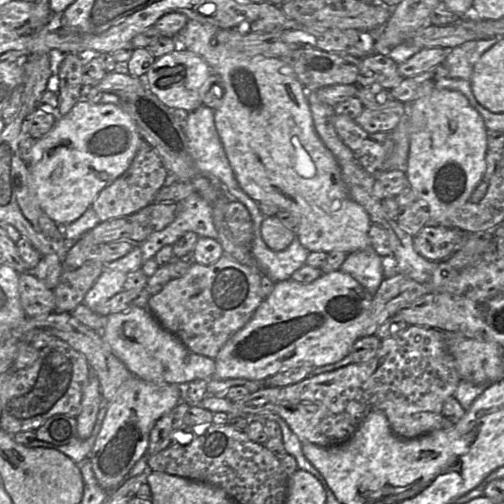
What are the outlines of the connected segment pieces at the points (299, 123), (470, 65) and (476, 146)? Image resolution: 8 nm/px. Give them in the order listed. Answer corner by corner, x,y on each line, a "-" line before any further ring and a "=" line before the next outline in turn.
189,19
187,24
175,36
173,36
173,39
176,47
179,45
183,49
191,51
202,57
209,65
212,74
217,78
216,86
218,98
222,95
222,103
214,111
215,127
241,189
257,203
263,202
269,205
274,205
278,207
280,211
287,211
293,215
298,222
296,237
299,239
301,245
309,252
330,253
332,251
342,251
350,254
356,251
371,248
370,238
368,236
369,228
372,225
370,217
365,209
357,202
353,201
349,196
348,189
343,181
341,170
335,157
317,135
307,99
308,91
297,79
294,70
280,58
271,58
262,55
248,57
245,54
235,50
230,46
230,29
223,29
210,23
201,23
196,20
=
497,38
478,39
465,42
448,50
446,60
443,63
449,71
448,78
470,81
476,62
483,53
494,46
498,41
=
434,88
408,107
411,125
405,174
417,200
428,204
428,225
439,225
449,212
469,201
482,181
486,169
488,130
480,114
458,91

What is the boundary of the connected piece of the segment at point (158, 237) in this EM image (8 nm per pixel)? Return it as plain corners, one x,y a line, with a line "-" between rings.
193,193
184,200
177,203
177,214
175,219
161,231
152,233
141,244
142,264
152,257
166,245
173,245
186,232
195,232
199,237
218,239
219,234
212,219
211,206
198,193

